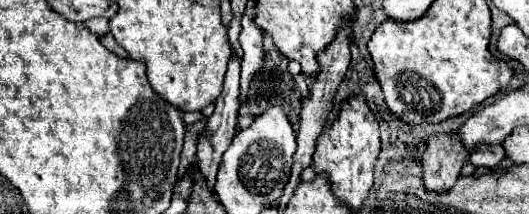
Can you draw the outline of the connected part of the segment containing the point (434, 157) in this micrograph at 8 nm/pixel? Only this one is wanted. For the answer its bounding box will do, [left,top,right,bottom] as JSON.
[422,132,468,192]

